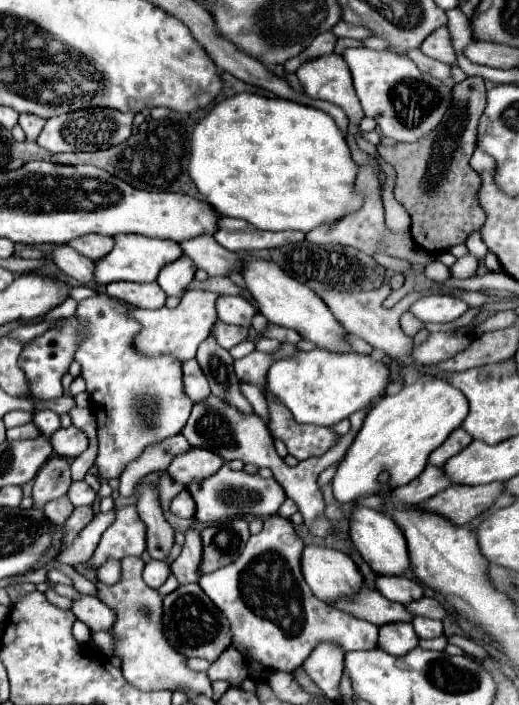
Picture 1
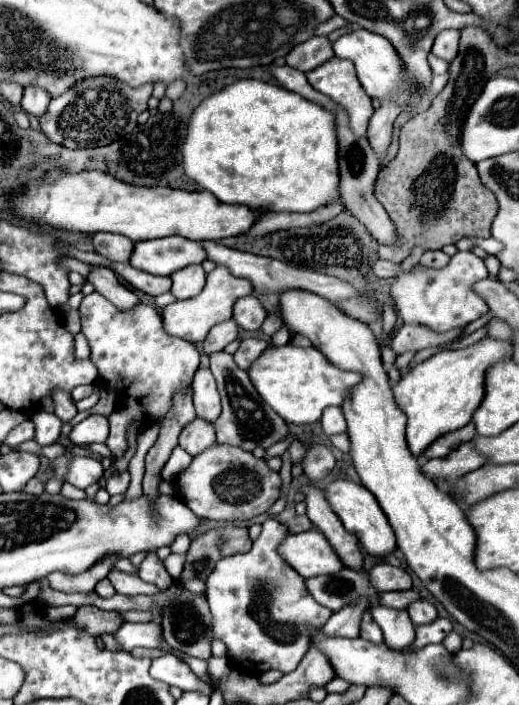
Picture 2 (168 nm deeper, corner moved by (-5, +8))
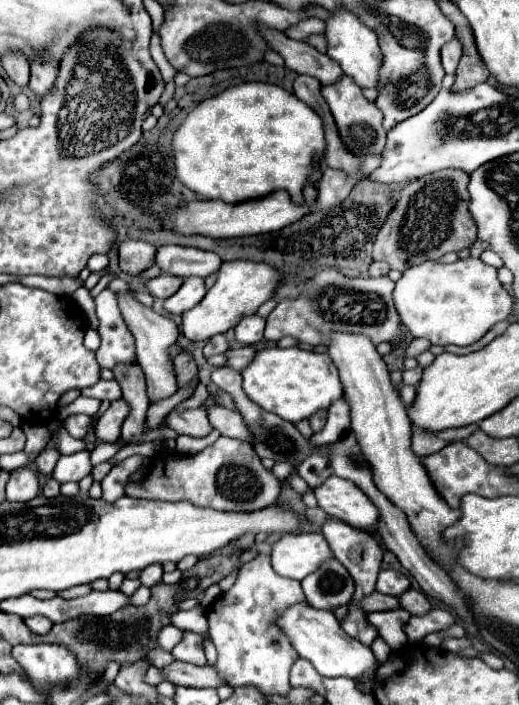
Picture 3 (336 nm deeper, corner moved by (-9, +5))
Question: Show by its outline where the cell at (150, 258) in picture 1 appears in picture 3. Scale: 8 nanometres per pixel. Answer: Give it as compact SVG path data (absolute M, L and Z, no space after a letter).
M163 245L155 253L155 265L175 277L207 277L215 273L221 265L221 259L213 251L203 251L197 247L179 247L179 245Z

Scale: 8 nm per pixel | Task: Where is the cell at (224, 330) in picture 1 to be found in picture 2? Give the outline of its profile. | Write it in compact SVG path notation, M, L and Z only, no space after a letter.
M227 320L227 322L221 322L217 326L213 326L203 342L203 352L209 356L217 350L223 350L229 342L233 342L237 338L237 324L233 320Z

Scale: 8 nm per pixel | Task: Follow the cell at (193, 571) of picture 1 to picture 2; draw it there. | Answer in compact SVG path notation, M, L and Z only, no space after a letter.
M171 554L165 562L165 570L169 572L169 576L173 578L173 580L177 580L179 578L179 574L181 574L181 570L183 570L183 564L185 564L185 556L179 556L179 554Z

